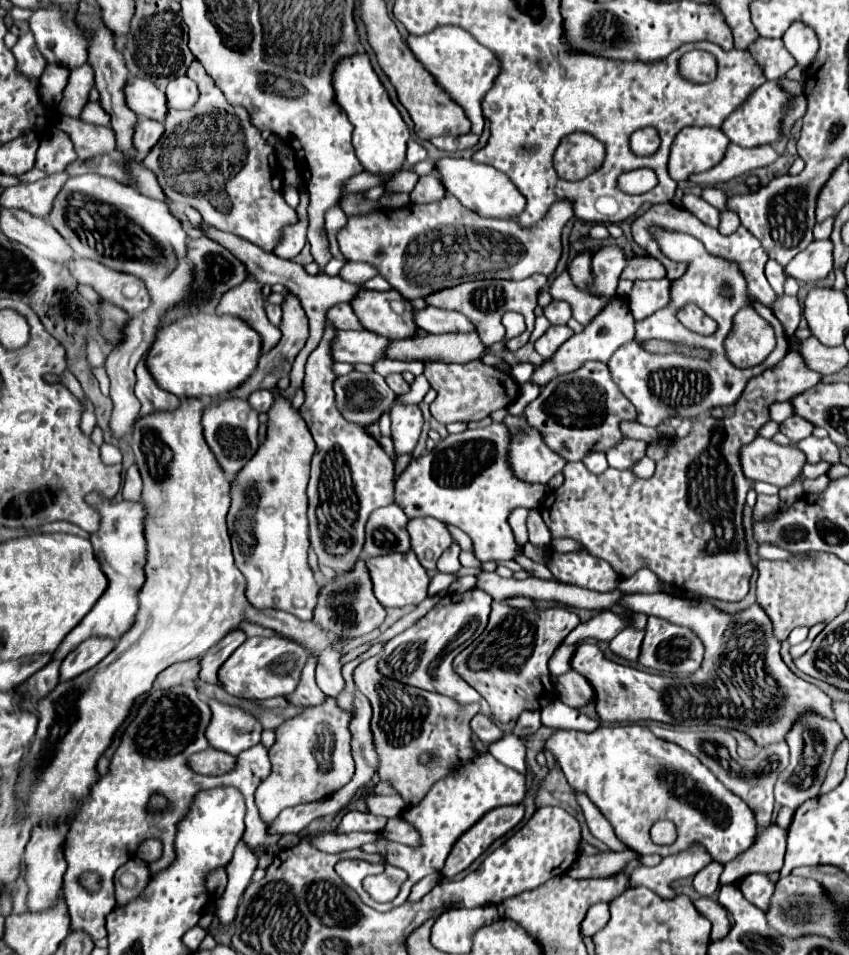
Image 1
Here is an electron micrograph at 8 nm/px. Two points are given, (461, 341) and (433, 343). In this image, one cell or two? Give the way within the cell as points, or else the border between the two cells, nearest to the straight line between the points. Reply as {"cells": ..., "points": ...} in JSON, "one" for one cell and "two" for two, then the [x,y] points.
{"cells":"one","points":[[447,347]]}

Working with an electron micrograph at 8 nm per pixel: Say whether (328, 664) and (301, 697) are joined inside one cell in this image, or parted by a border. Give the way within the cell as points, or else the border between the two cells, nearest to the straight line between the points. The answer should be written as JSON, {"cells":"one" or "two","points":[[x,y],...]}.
{"cells":"two","points":[[318,652],[318,663],[316,666],[316,684],[320,687],[320,690],[322,690],[322,692],[326,696]]}

